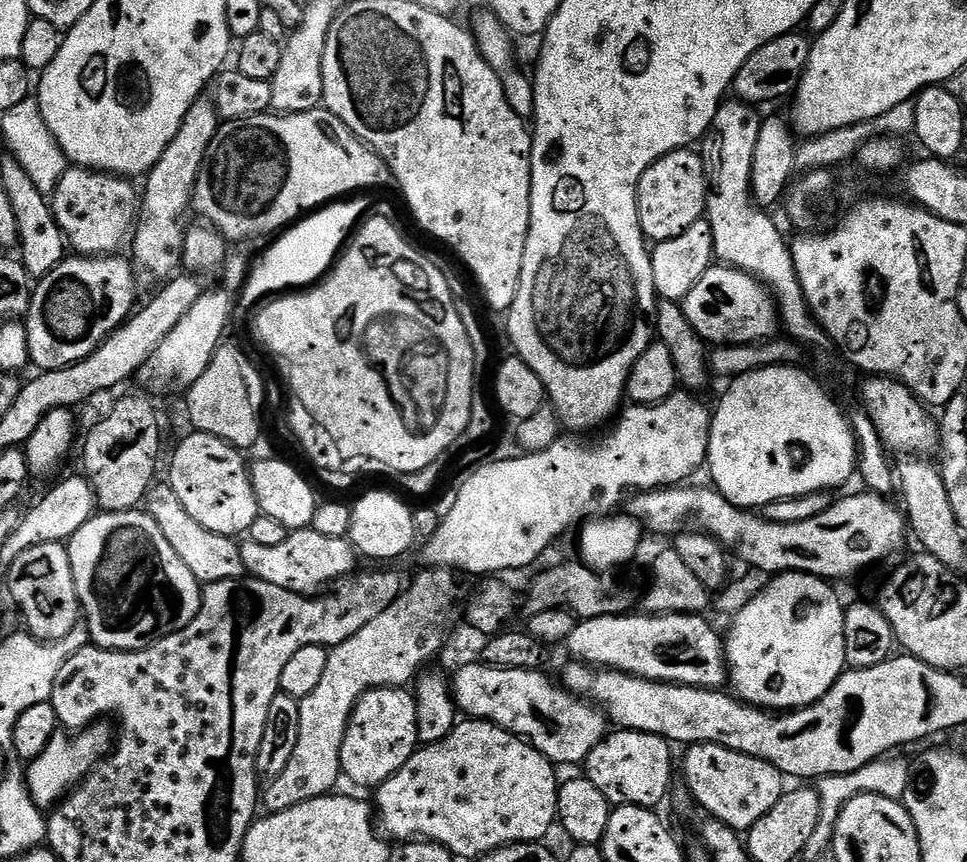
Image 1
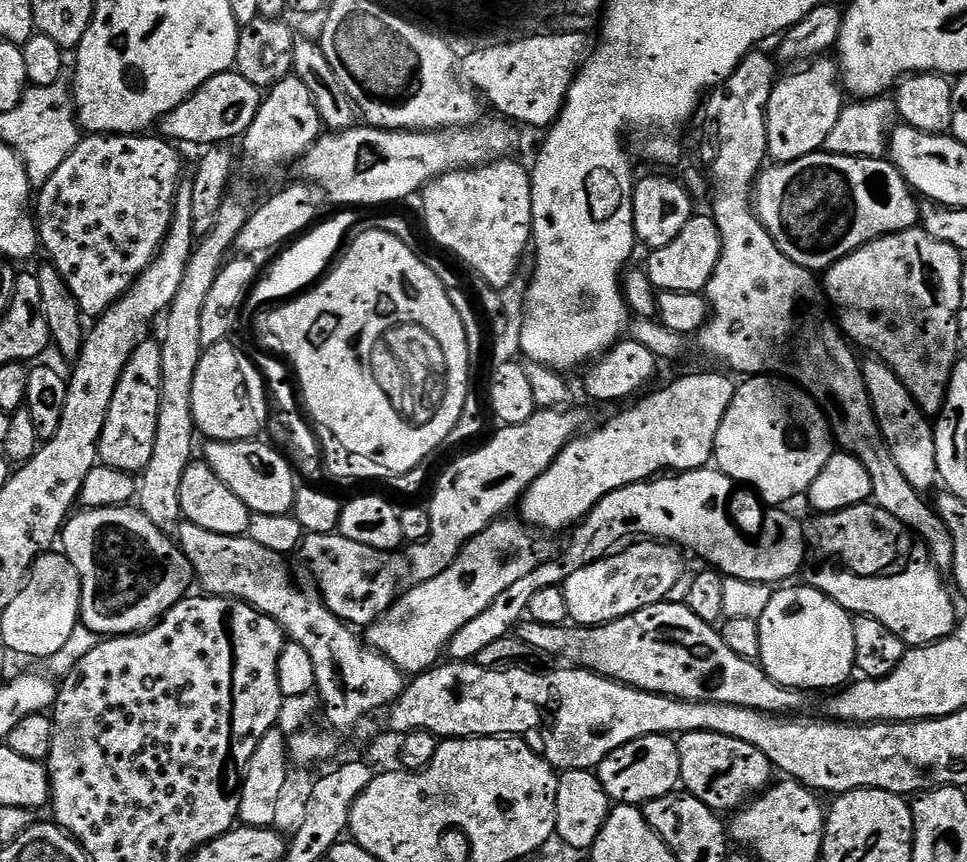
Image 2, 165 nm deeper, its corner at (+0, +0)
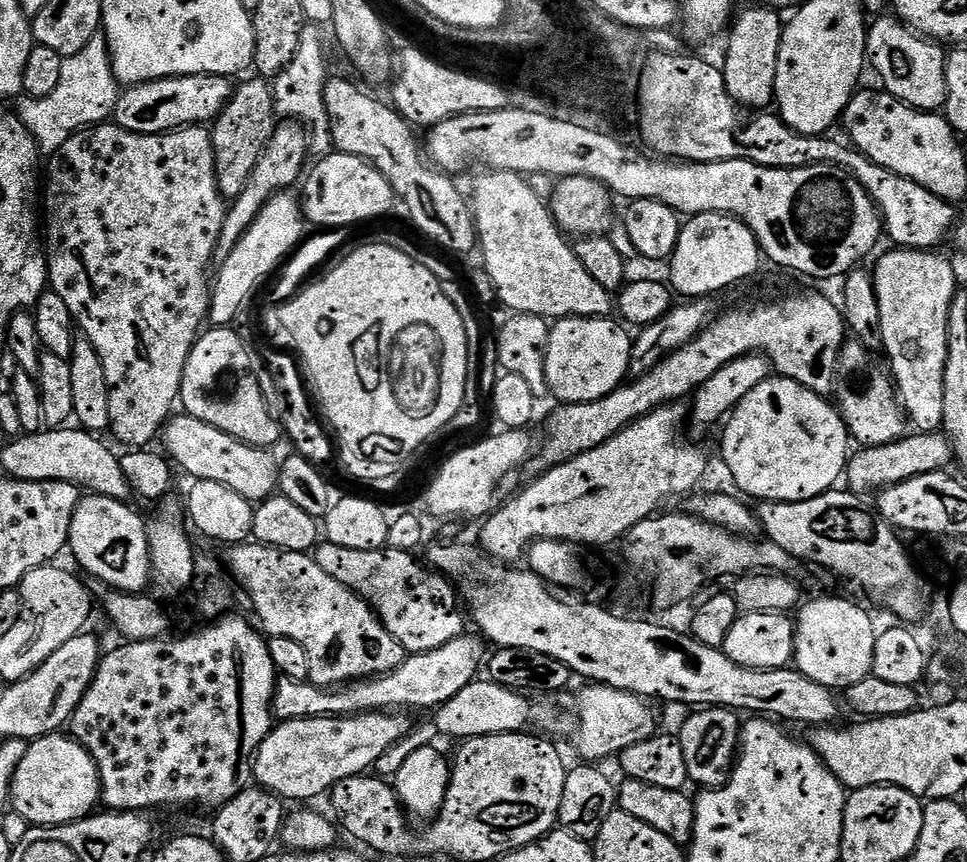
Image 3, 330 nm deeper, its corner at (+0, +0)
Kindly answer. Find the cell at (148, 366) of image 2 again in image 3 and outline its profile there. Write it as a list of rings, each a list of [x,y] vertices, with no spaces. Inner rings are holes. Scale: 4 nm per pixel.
[[[105,122],[97,124],[95,128],[86,128],[83,132],[76,132],[69,138],[57,152],[51,153],[48,164],[48,185],[42,188],[42,224],[46,229],[46,255],[48,258],[48,284],[51,291],[58,294],[58,298],[62,298],[62,302],[66,302],[66,310],[70,310],[73,321],[82,331],[83,339],[89,340],[94,346],[94,350],[98,354],[98,358],[102,362],[102,370],[106,370],[106,386],[108,387],[108,398],[110,400],[110,422],[108,423],[111,435],[116,435],[116,440],[128,450],[144,450],[149,447],[148,444],[152,439],[159,437],[163,433],[164,425],[168,423],[173,415],[172,403],[175,405],[180,398],[180,387],[182,386],[182,374],[184,367],[188,361],[188,355],[192,349],[192,345],[196,343],[201,335],[202,329],[208,320],[208,303],[212,300],[212,289],[210,287],[210,272],[208,276],[208,267],[211,266],[212,260],[216,256],[216,239],[222,230],[222,222],[224,221],[224,213],[226,211],[226,201],[224,196],[218,190],[218,182],[216,181],[216,171],[214,170],[214,150],[212,149],[212,133],[207,127],[193,126],[190,128],[177,128],[175,132],[163,132],[161,136],[147,136],[146,134],[134,134],[116,127],[115,123]]]

